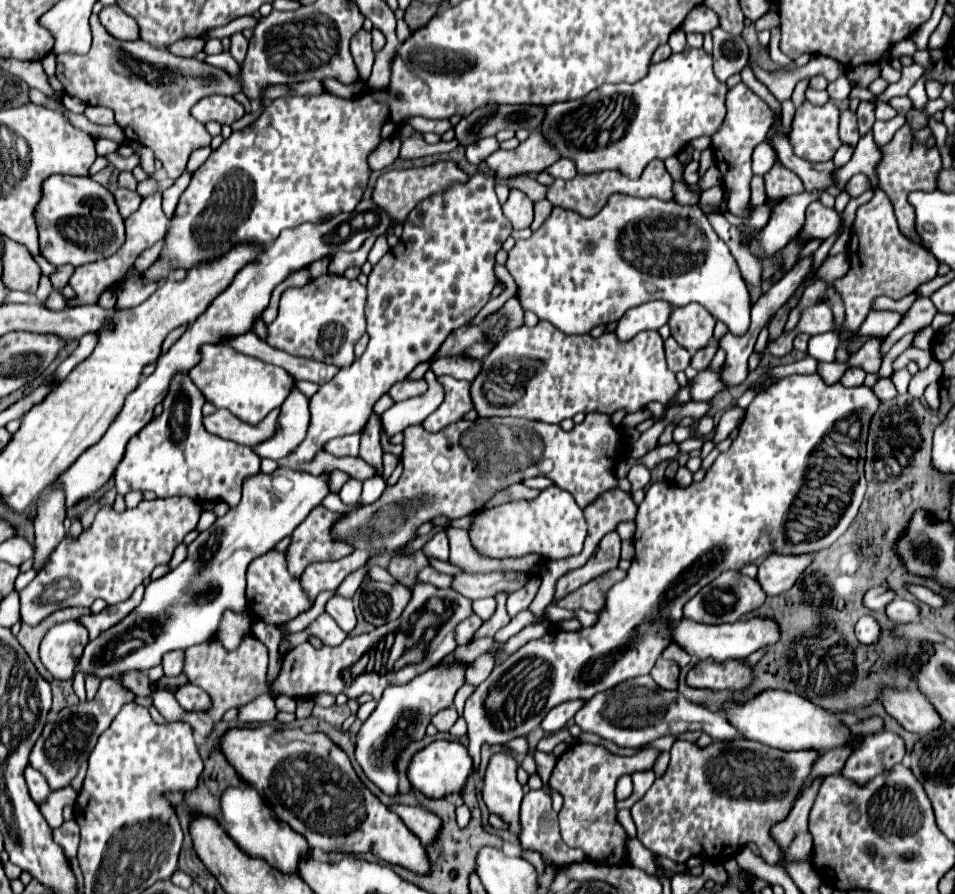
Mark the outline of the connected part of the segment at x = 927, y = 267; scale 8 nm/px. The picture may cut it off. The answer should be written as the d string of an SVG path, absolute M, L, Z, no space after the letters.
M871 134L863 136L859 140L859 144L855 146L853 158L845 164L845 170L857 170L869 176L875 196L869 204L861 206L857 210L857 218L855 224L851 228L851 238L855 238L857 248L849 250L849 262L851 262L851 270L847 272L845 278L835 280L833 286L843 294L845 300L845 310L847 310L847 322L843 324L843 328L859 328L861 320L865 320L871 300L875 296L889 296L889 298L903 298L911 292L915 292L915 288L931 278L937 276L937 258L927 252L925 248L909 242L897 228L897 218L893 214L893 204L889 202L889 198L877 188L877 180L875 180L875 166L879 160L881 152L879 146L873 144Z

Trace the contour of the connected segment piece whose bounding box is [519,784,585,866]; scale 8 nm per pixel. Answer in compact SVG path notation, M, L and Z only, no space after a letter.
M545 784L541 790L531 790L525 794L523 804L521 804L521 836L519 836L521 848L537 850L541 852L549 862L555 866L569 864L569 862L583 862L585 856L581 850L571 850L559 836L559 826L557 826L557 814L551 810L551 788Z

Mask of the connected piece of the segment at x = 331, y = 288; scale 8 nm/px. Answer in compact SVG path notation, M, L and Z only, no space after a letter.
M327 274L311 280L303 288L287 288L281 296L279 316L269 324L267 344L293 356L313 358L337 368L355 360L353 346L365 332L367 290L357 280Z

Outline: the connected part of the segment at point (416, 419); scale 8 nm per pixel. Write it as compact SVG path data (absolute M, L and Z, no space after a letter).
M431 370L425 372L429 388L425 394L393 404L385 412L385 434L391 440L395 434L403 432L407 426L421 424L431 412L435 412L443 400L443 388L437 384L436 376Z

